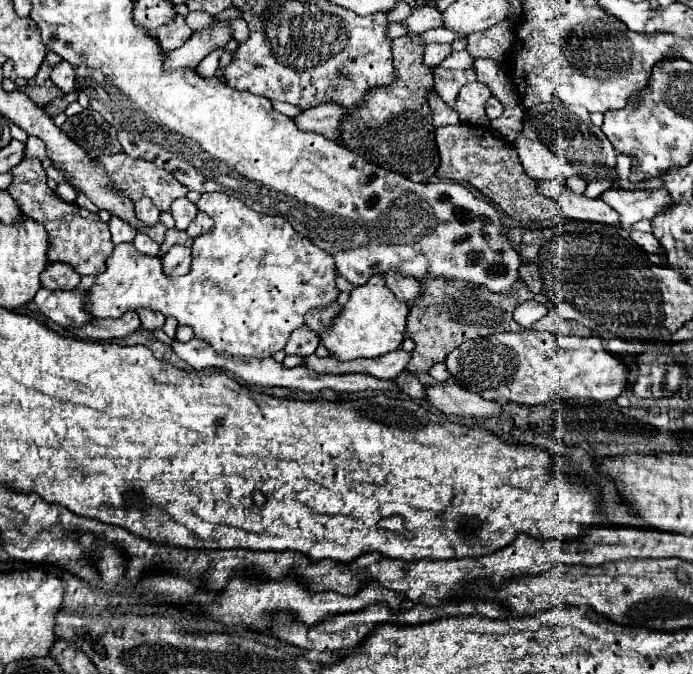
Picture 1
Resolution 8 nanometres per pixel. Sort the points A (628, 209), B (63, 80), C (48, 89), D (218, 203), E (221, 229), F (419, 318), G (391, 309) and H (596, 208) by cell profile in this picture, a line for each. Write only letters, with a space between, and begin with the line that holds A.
A
B
C
D E
F
G
H

